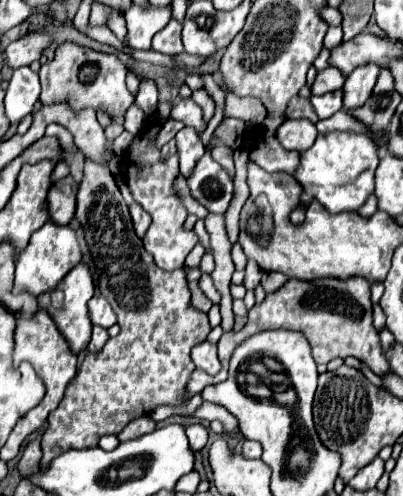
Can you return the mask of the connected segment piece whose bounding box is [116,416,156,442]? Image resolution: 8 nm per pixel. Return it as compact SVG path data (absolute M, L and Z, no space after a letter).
M140 416L136 420L132 420L122 432L116 434L116 438L120 442L126 442L126 440L134 440L136 436L144 436L148 432L152 432L156 428L156 422L152 422L148 416Z

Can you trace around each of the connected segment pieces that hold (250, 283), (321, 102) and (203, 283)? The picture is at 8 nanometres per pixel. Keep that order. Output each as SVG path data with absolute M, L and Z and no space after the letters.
M248 260L248 266L246 266L246 282L244 282L246 290L254 290L260 284L260 276L262 276L260 266L254 260Z
M334 90L324 96L312 96L312 106L320 120L336 114L342 108L342 90Z
M202 274L202 278L200 278L200 288L202 288L202 292L204 292L216 306L220 306L220 292L214 288L212 278L210 278L208 274Z

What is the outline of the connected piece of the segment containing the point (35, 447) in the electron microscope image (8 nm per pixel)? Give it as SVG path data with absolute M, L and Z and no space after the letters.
M30 440L30 442L26 444L26 448L22 450L22 456L20 456L20 460L18 460L18 470L20 470L22 474L32 472L32 470L36 468L36 464L38 464L40 458L42 458L40 440Z

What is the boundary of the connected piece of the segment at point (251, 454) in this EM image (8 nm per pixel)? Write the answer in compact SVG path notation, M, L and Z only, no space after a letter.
M244 440L244 444L242 444L242 454L244 454L246 458L260 458L260 456L262 456L262 448L260 448L260 444L254 442L254 440Z

